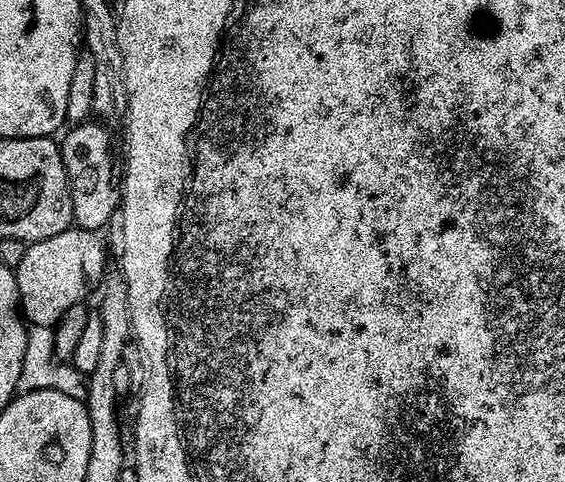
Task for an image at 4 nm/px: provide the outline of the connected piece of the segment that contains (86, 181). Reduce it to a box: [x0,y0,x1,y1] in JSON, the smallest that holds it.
[61,120,121,232]

